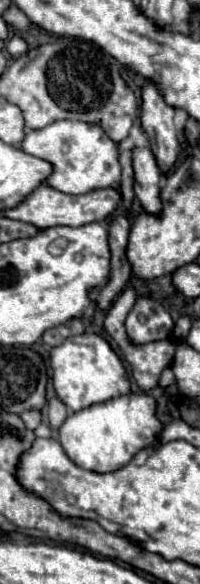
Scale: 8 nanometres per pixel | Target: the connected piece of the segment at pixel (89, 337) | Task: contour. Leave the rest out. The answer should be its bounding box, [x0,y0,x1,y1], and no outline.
[51,334,131,412]

